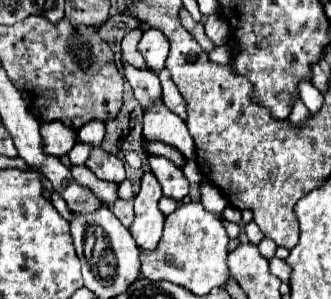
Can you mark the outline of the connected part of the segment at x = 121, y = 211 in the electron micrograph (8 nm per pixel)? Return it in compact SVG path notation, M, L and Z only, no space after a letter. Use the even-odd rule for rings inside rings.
M118 199L110 209L112 209L112 213L114 213L126 227L132 225L132 221L134 221L134 203L132 203L132 201L122 201L122 199Z

